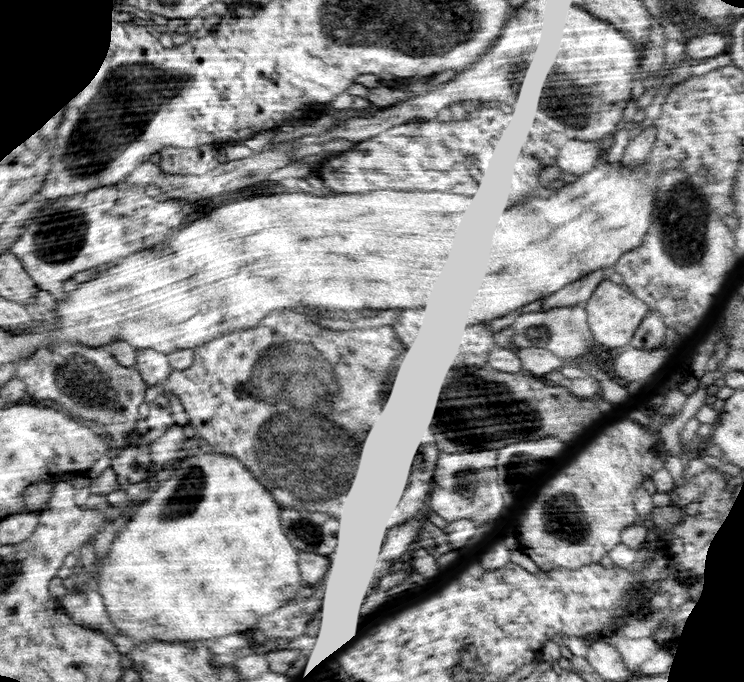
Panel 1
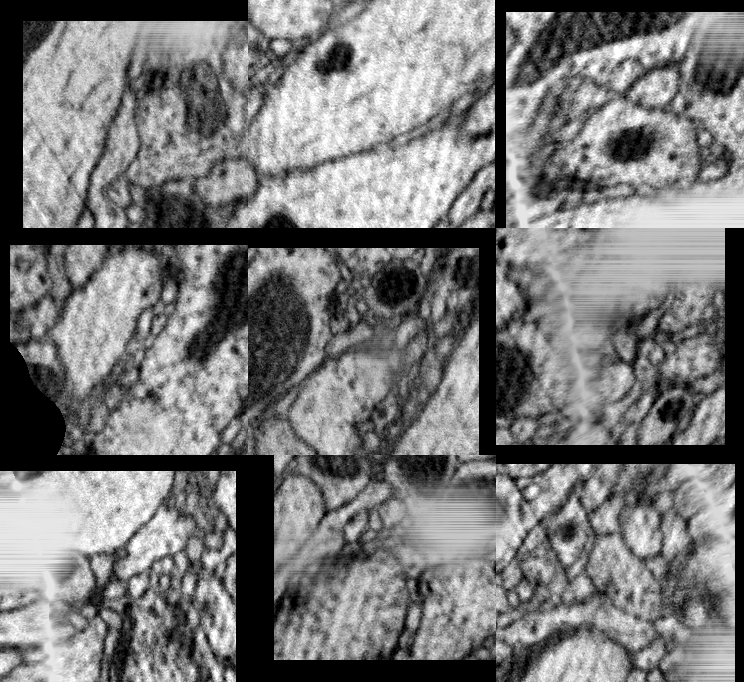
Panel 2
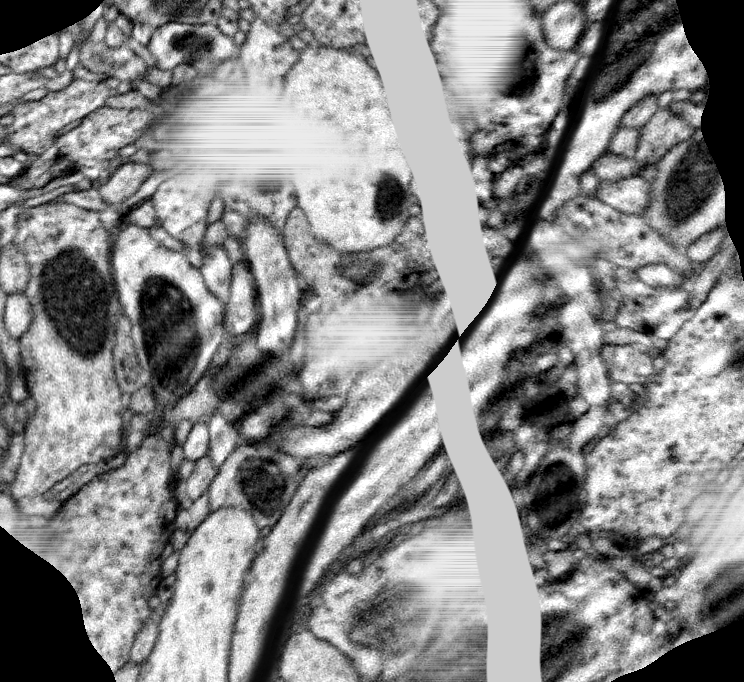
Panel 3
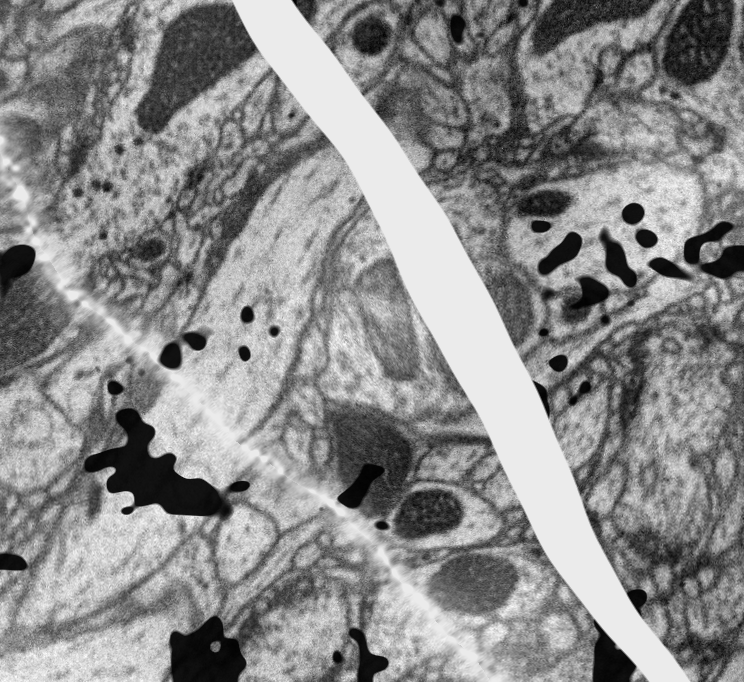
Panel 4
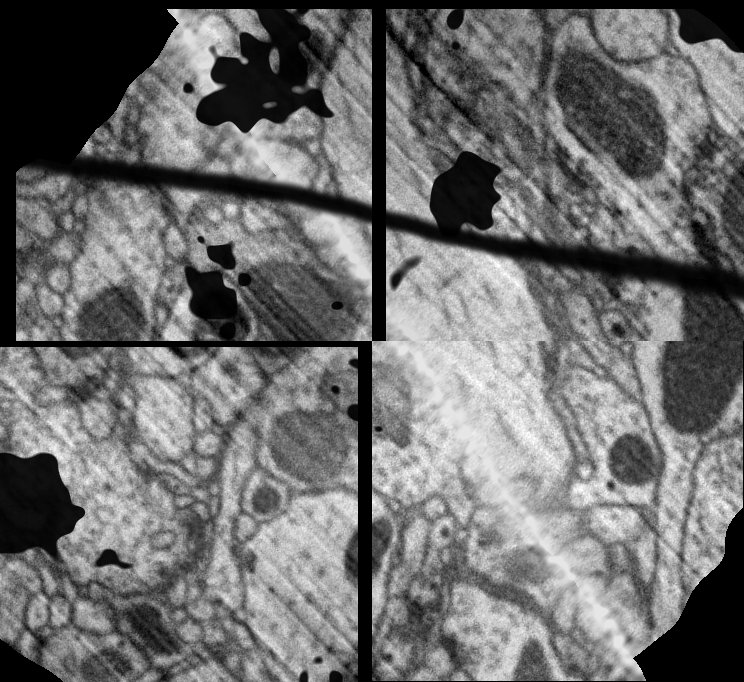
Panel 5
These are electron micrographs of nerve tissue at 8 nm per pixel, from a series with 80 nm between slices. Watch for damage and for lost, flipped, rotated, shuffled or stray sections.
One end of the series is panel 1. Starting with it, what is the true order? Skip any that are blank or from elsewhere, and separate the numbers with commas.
1, 5, 4, 2, 3

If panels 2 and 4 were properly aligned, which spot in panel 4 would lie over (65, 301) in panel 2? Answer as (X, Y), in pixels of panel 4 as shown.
(22, 67)

